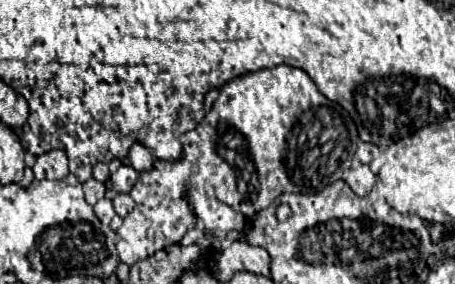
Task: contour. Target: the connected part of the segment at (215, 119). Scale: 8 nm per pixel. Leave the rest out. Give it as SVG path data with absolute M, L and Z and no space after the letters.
M274 66L232 78L220 90L214 110L204 118L204 122L198 124L196 130L182 136L184 154L180 162L169 164L155 159L152 170L140 174L140 180L130 190L134 210L124 218L124 224L116 232L118 256L124 264L132 266L158 250L178 244L186 232L194 229L196 218L184 197L186 190L204 189L208 196L232 206L246 218L254 218L284 192L316 194L328 184L340 180L342 172L350 166L356 144L358 130L354 128L348 112L340 104L322 96L304 70L292 66Z

